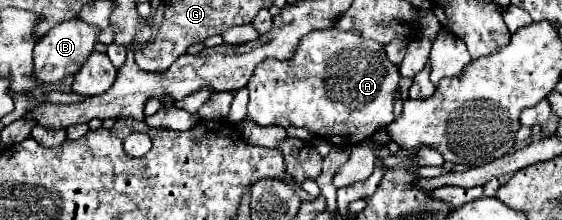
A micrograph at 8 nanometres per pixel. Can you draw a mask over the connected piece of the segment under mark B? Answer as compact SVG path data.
M73 18L69 22L63 22L55 26L43 40L35 44L33 50L33 74L41 84L53 84L63 80L69 74L75 74L81 68L81 62L93 52L91 48L97 42L97 28L89 26L81 18Z

